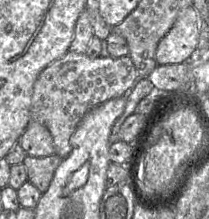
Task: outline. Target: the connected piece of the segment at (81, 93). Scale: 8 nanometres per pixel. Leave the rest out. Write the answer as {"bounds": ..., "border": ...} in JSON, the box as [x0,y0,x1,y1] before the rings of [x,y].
{"bounds":[31,51,138,159],"border":[[[68,51],[46,66],[37,77],[32,93],[31,120],[43,124],[51,133],[55,154],[64,159],[71,152],[70,138],[84,115],[94,107],[113,98],[126,96],[138,80],[136,68],[130,56],[89,57]]]}

